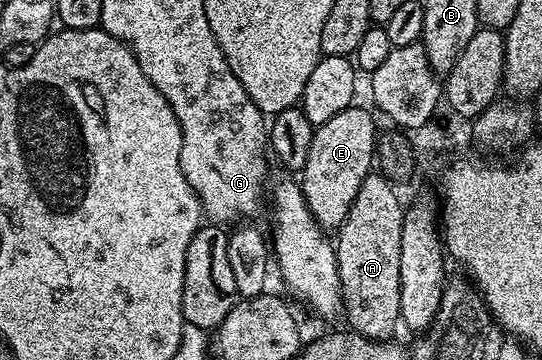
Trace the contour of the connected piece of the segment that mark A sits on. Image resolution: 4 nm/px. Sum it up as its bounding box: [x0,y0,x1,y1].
[334,173,405,341]

